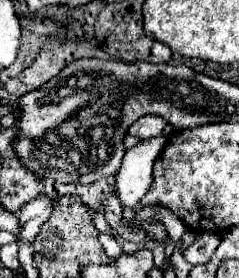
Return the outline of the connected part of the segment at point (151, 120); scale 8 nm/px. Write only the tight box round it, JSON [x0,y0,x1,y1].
[128,115,166,139]

